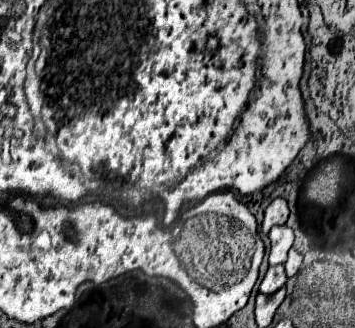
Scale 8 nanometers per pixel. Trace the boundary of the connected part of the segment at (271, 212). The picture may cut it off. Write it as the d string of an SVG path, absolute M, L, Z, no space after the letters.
M275 199L267 209L265 209L265 219L261 225L261 231L267 235L273 225L285 225L289 217L289 207L285 199Z

